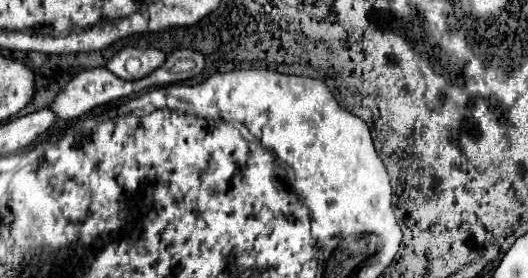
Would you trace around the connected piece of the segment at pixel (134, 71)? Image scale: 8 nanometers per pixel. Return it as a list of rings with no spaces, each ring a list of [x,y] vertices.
[[[124,46],[106,62],[104,68],[108,68],[122,80],[138,80],[156,70],[164,60],[166,54],[156,48]]]

